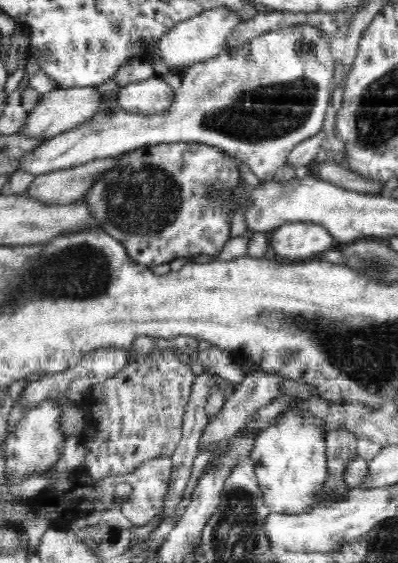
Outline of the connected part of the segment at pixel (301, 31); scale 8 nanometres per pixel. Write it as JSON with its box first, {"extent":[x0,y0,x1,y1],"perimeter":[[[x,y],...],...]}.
{"extent":[17,25,337,181],"perimeter":[[[307,25],[285,26],[283,29],[276,29],[264,33],[263,35],[259,35],[259,37],[255,37],[255,39],[251,39],[251,41],[245,42],[229,52],[224,52],[217,55],[217,57],[188,65],[185,69],[183,69],[183,74],[181,75],[181,86],[175,89],[175,99],[173,99],[173,106],[169,112],[164,112],[162,115],[143,116],[139,113],[129,113],[127,111],[117,110],[116,113],[111,116],[105,117],[103,115],[99,115],[95,117],[95,119],[83,123],[74,129],[61,134],[56,134],[52,138],[48,139],[45,144],[39,145],[39,148],[34,149],[34,151],[29,155],[23,157],[17,170],[23,170],[29,173],[33,172],[33,174],[39,175],[53,170],[67,169],[70,167],[75,167],[76,165],[83,165],[84,163],[94,159],[117,156],[144,146],[172,144],[177,142],[195,142],[218,147],[222,151],[225,151],[225,153],[228,153],[228,155],[232,158],[240,159],[247,164],[259,180],[267,181],[268,178],[272,178],[275,175],[275,172],[279,169],[279,167],[285,165],[290,151],[299,142],[302,142],[305,138],[309,139],[316,133],[323,130],[322,128],[323,122],[325,121],[325,114],[327,113],[327,108],[329,107],[329,97],[331,97],[329,88],[333,83],[331,80],[333,79],[333,73],[335,71],[334,64],[337,61],[332,53],[331,44],[329,44],[322,36],[325,35],[322,35],[321,31],[315,27],[309,27]]]}

